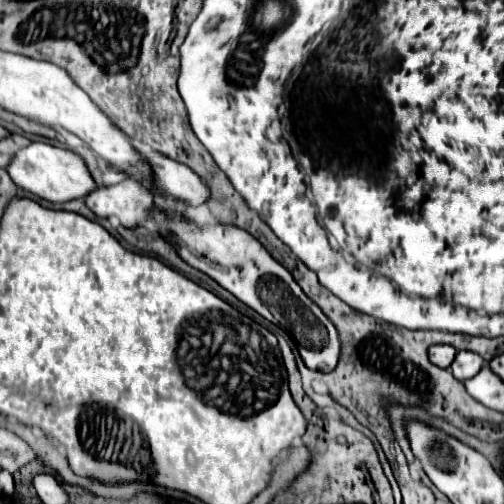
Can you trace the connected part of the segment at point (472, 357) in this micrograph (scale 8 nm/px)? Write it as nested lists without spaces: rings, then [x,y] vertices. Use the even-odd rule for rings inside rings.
[[[458,351],[454,363],[450,365],[450,371],[458,381],[472,379],[484,365],[484,359],[472,351]]]

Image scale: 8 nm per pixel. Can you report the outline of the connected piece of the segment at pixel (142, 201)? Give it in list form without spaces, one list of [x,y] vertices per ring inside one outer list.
[[[132,179],[110,187],[98,187],[84,201],[98,217],[118,217],[126,229],[144,225],[152,217],[154,207],[152,195]]]

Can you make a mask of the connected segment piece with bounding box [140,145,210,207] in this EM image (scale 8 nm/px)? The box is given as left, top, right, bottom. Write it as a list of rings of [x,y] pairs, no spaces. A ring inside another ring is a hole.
[[[140,145],[140,153],[152,165],[152,171],[156,177],[156,187],[162,193],[178,197],[194,207],[204,205],[208,201],[208,197],[210,197],[208,185],[204,185],[204,181],[190,167],[186,167],[174,159],[168,159],[162,153],[156,153],[148,145]]]

